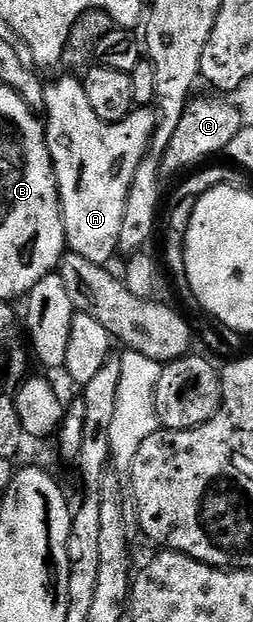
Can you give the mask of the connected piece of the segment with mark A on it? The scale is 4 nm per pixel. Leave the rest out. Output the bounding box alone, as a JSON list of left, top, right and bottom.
[44,77,157,266]

